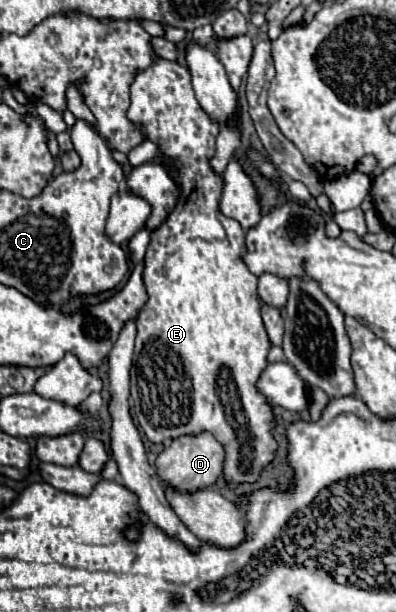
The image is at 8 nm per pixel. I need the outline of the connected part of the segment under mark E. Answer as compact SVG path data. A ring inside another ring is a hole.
M154 57L152 65L144 71L138 71L134 75L134 81L130 85L130 99L132 99L132 105L128 109L128 119L140 127L140 133L144 135L144 139L152 141L158 145L158 153L164 155L168 161L164 161L164 165L168 167L168 173L170 177L174 179L174 183L178 185L180 189L180 197L178 197L178 203L176 207L172 209L172 213L166 217L166 221L154 229L150 233L150 245L146 249L146 257L144 257L144 273L142 273L142 279L144 279L144 285L146 285L146 291L148 291L148 301L144 303L144 307L140 309L138 313L138 335L136 335L136 349L134 349L134 363L132 363L132 369L130 369L130 377L132 377L132 403L134 403L134 415L138 417L138 423L140 427L144 429L146 437L152 441L152 443L162 443L166 439L176 439L180 435L196 435L200 431L210 431L224 447L226 447L226 461L224 461L224 475L228 481L234 481L234 483L254 483L258 479L258 473L260 473L260 467L270 463L272 457L274 457L274 451L276 451L276 443L272 439L272 427L274 427L274 417L272 417L272 409L270 405L266 403L266 397L258 393L256 389L256 381L258 381L258 375L266 369L268 361L266 361L266 355L268 355L268 349L270 349L270 341L266 339L266 329L262 327L262 317L260 317L260 299L258 299L258 293L256 293L256 283L258 283L258 277L252 275L246 267L246 263L242 261L242 255L246 253L246 243L244 243L244 235L246 231L242 229L242 225L236 221L236 219L230 219L226 215L220 213L218 209L218 203L220 203L220 195L222 195L222 187L224 187L224 179L220 173L216 173L212 167L210 167L210 159L214 157L216 153L216 137L218 137L218 131L220 131L220 125L200 107L196 95L194 95L194 89L190 87L190 73L186 71L184 65L180 65L178 61L168 61L168 59L162 59L162 57Z

